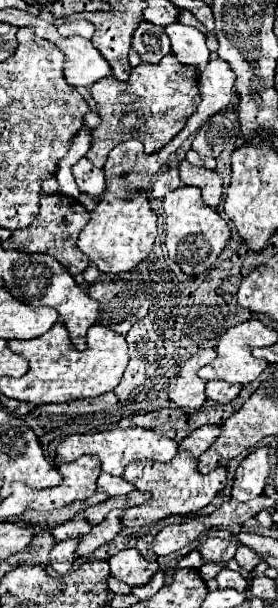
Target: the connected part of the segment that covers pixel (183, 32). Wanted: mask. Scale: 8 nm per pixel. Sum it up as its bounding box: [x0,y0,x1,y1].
[166,22,208,74]

